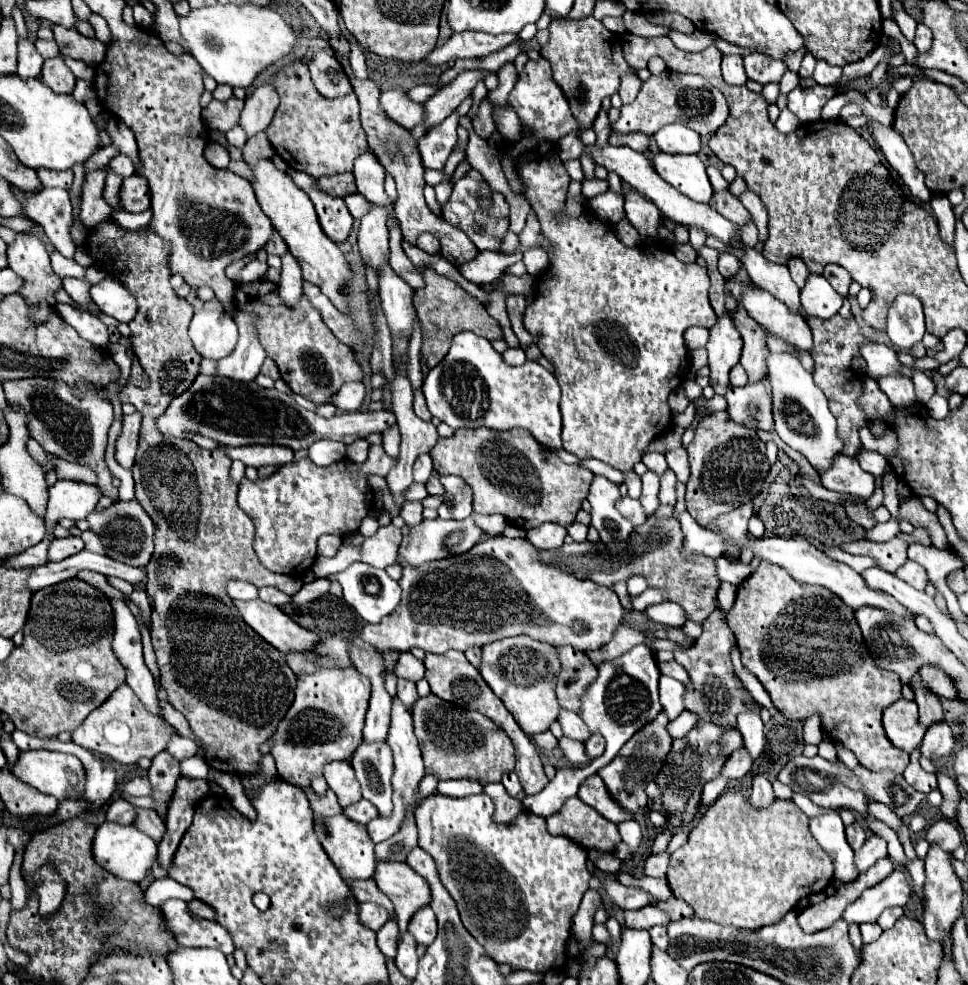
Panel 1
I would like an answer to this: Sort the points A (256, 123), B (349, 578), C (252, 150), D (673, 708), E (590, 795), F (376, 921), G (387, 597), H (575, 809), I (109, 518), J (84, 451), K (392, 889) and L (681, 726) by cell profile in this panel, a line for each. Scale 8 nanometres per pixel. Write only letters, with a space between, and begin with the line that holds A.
A
B G
C
D
E
F
H
I
J
K
L

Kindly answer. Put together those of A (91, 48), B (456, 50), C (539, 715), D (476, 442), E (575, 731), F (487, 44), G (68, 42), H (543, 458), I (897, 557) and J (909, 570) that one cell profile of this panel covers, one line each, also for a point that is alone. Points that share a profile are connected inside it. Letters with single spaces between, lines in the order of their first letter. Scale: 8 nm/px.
A G
B F
C
D H
E
I
J

